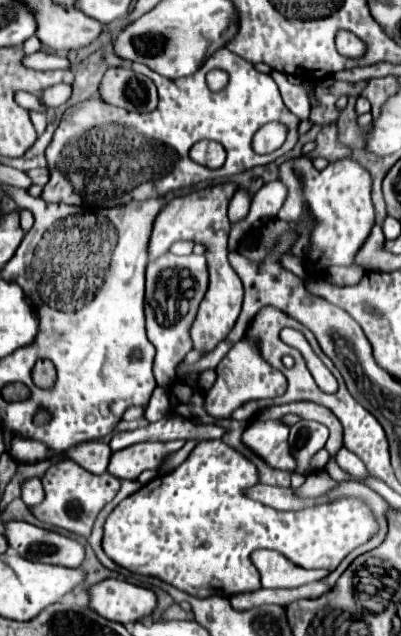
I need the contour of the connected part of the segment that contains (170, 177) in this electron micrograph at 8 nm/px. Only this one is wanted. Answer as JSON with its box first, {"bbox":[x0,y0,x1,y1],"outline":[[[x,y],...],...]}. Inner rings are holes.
{"bbox":[42,50,300,208],"outline":[[[230,50],[212,54],[192,76],[186,78],[170,80],[136,62],[132,64],[132,70],[148,76],[158,86],[158,108],[148,114],[124,112],[122,108],[110,106],[100,98],[90,98],[70,106],[64,112],[50,146],[46,148],[50,180],[42,192],[44,200],[74,206],[94,204],[94,208],[106,208],[130,202],[134,198],[146,200],[164,196],[178,188],[194,186],[202,180],[232,176],[248,168],[274,162],[298,142],[300,118],[286,110],[272,76],[254,70],[250,62],[238,58]],[[214,68],[230,74],[230,84],[222,92],[212,92],[206,86],[204,76]],[[272,120],[288,126],[288,138],[272,154],[260,156],[252,150],[252,136],[260,126]],[[204,138],[216,140],[226,148],[228,158],[222,168],[212,170],[190,160],[190,148]]]}

